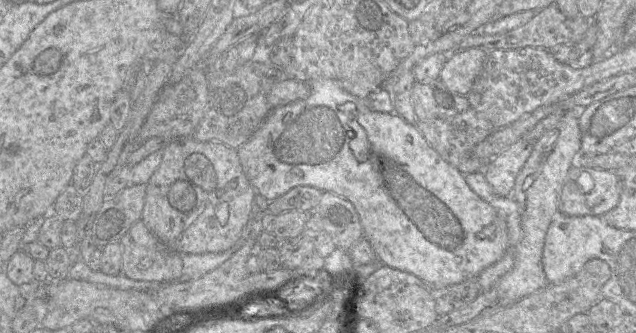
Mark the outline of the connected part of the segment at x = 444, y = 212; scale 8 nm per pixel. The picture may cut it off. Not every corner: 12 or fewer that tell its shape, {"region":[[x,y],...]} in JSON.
{"region":[[337,82],[237,148],[255,191],[349,200],[378,260],[477,277],[505,219]]}

